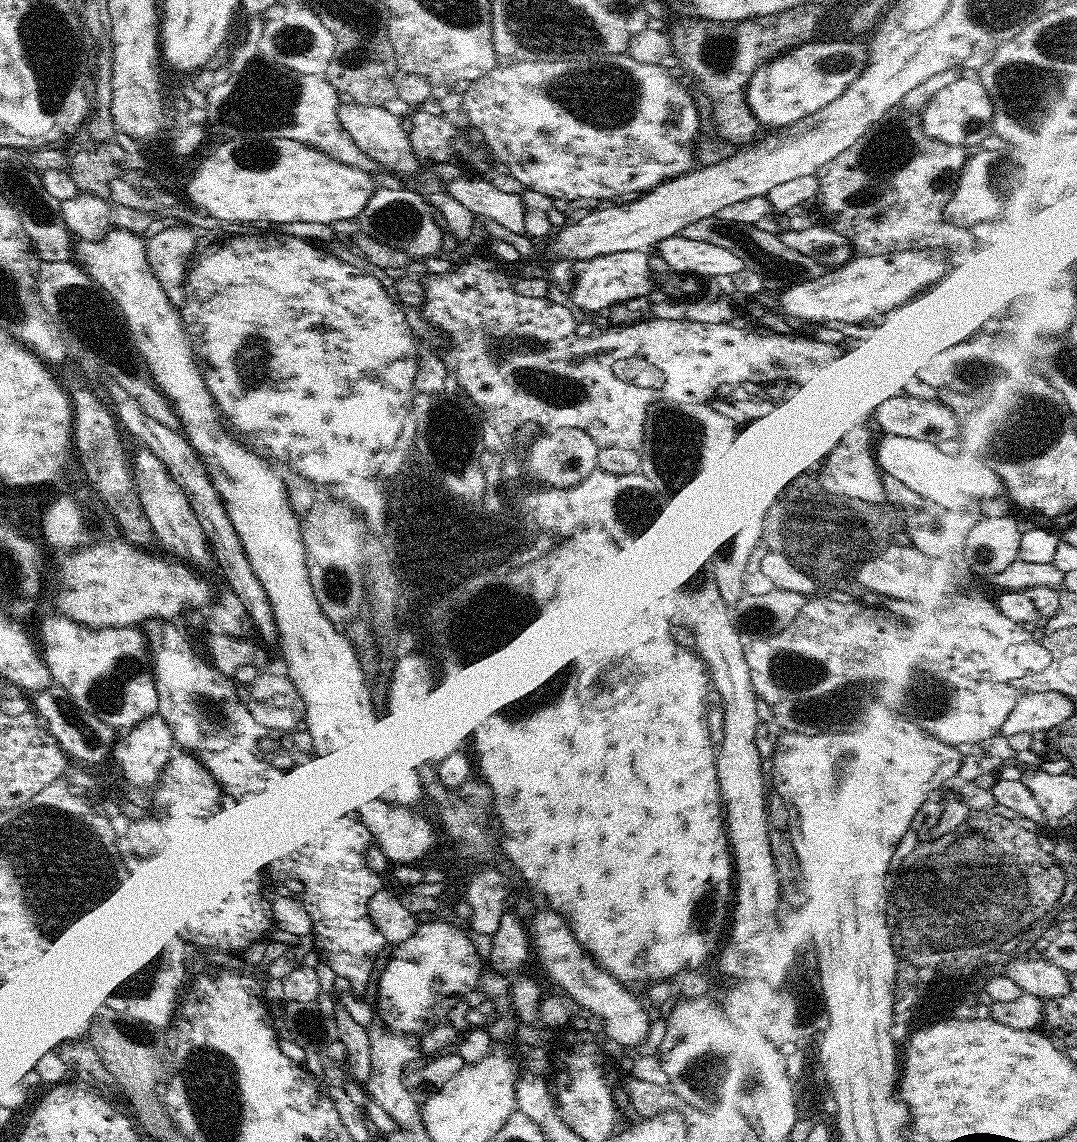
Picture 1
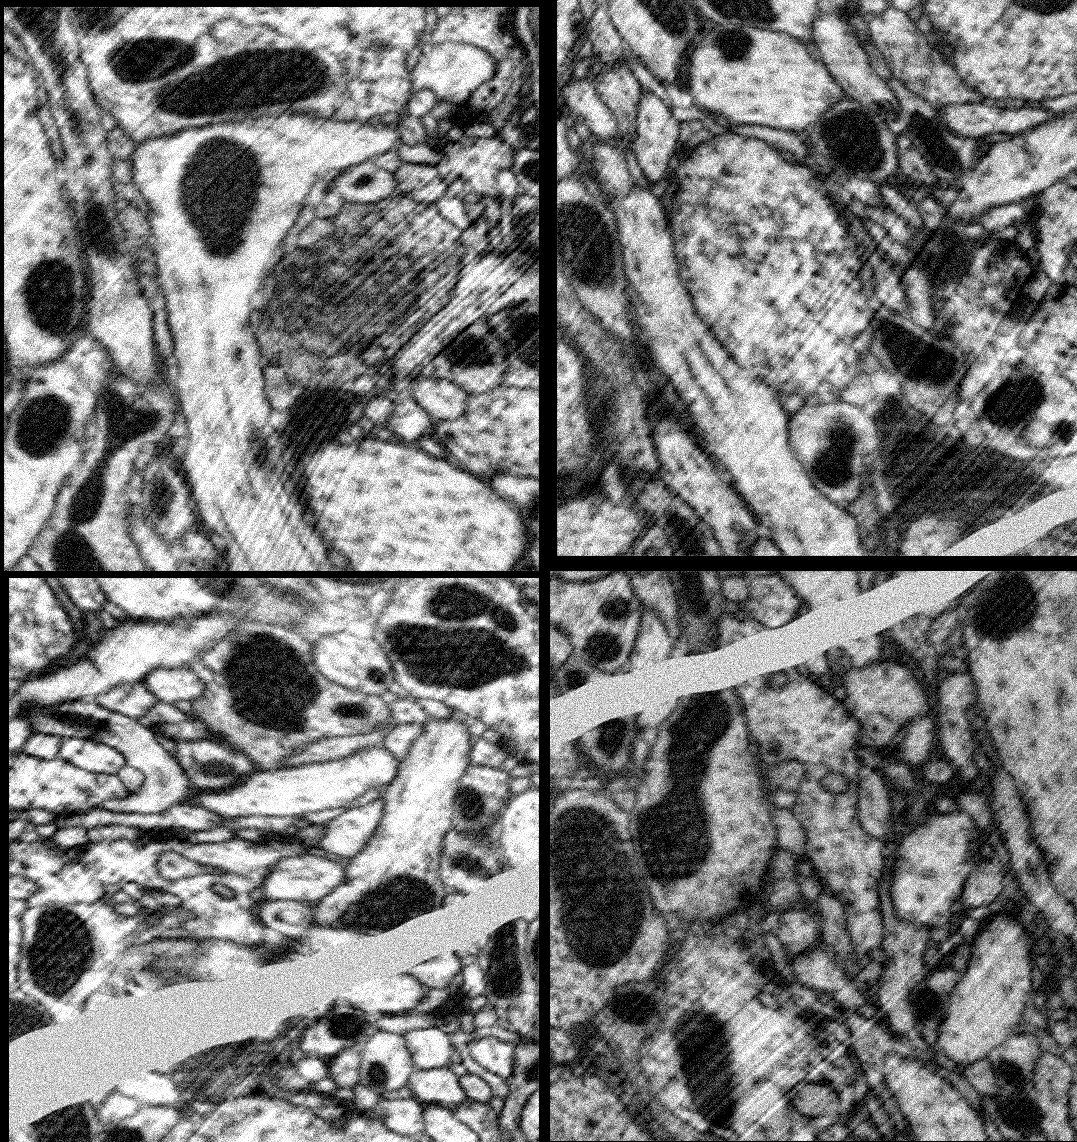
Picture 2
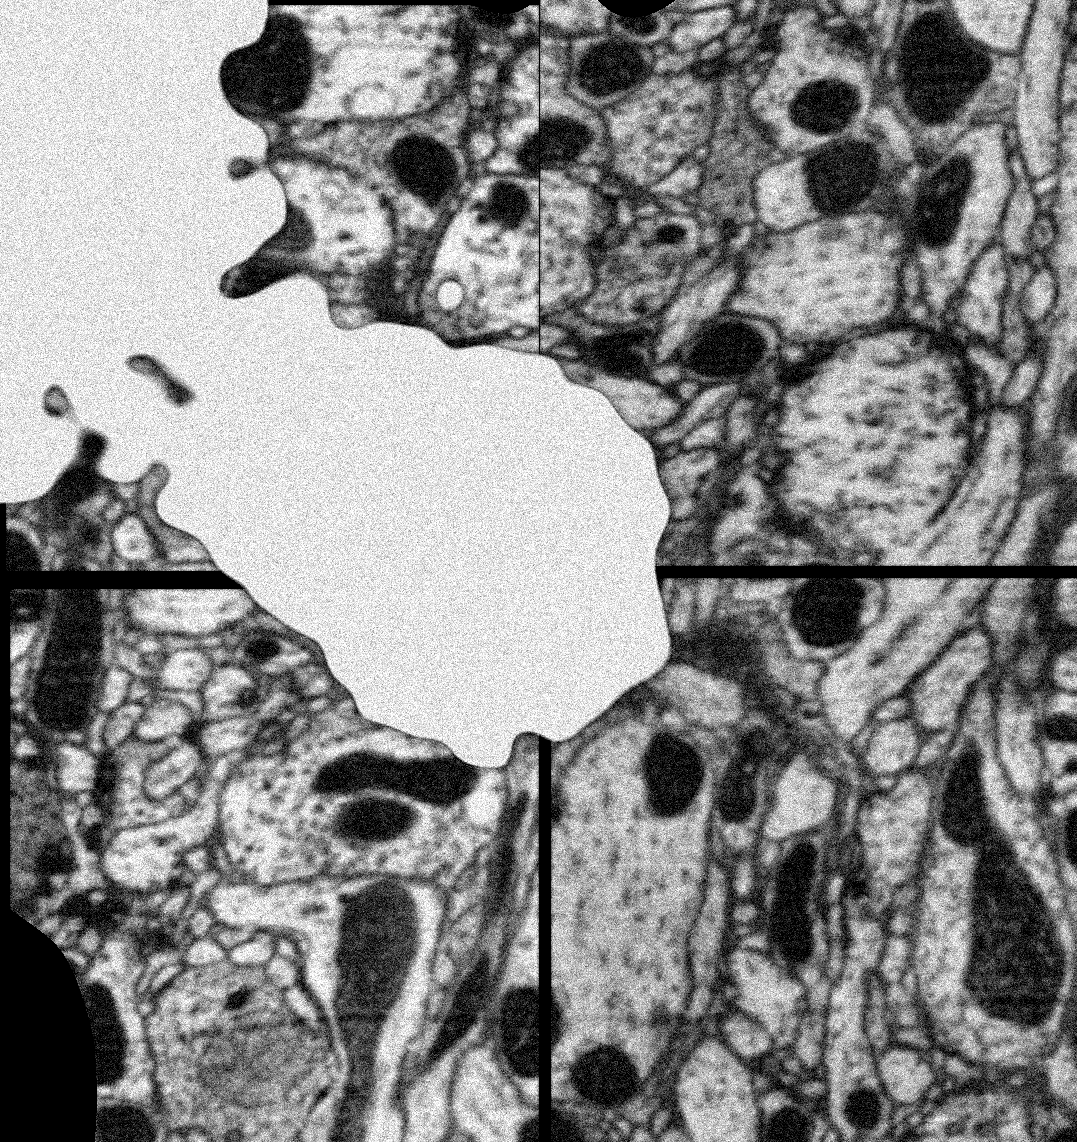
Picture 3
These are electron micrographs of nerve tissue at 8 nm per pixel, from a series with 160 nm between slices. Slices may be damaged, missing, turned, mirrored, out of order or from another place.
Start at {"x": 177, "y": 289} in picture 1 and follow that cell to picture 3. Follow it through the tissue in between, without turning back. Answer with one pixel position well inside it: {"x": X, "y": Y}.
{"x": 981, "y": 301}

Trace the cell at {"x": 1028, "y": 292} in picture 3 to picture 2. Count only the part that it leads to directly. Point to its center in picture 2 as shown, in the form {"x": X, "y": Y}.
{"x": 581, "y": 98}

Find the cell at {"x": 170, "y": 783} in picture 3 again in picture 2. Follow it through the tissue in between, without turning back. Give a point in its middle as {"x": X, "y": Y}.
{"x": 440, "y": 1124}

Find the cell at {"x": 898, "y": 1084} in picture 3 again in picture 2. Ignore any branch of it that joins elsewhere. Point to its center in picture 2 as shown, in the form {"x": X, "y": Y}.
{"x": 798, "y": 932}

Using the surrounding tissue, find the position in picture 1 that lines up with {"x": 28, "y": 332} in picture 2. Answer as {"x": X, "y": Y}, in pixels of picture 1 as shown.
{"x": 685, "y": 966}

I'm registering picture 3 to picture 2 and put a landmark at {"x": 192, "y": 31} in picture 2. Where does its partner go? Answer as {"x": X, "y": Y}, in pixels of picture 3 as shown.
{"x": 408, "y": 756}

